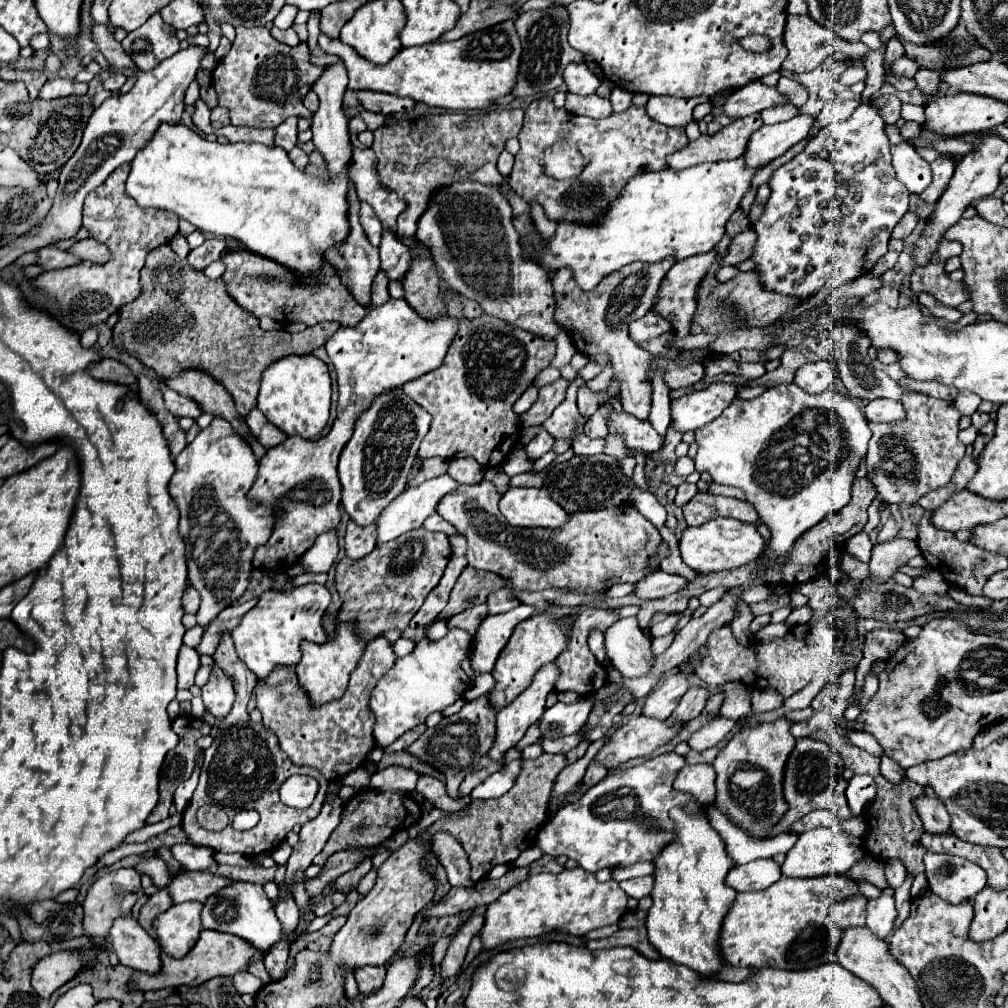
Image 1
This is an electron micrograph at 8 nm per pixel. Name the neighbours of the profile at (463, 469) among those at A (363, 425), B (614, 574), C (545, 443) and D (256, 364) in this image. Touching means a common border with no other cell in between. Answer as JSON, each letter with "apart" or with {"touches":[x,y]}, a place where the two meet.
{"A":"apart","B":{"touches":[472,484]},"C":"apart","D":"apart"}

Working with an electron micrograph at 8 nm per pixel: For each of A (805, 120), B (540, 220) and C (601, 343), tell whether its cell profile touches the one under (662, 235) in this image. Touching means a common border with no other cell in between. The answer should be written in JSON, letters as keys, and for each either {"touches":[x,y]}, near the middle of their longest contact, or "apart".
{"A":{"touches":[750,166]},"B":{"touches":[555,233]},"C":{"touches":[611,271]}}

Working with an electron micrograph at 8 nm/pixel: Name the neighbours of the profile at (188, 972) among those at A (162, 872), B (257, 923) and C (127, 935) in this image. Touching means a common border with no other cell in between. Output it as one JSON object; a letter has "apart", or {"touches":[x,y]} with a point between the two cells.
{"A":"apart","B":{"touches":[236,936]},"C":{"touches":[155,973]}}

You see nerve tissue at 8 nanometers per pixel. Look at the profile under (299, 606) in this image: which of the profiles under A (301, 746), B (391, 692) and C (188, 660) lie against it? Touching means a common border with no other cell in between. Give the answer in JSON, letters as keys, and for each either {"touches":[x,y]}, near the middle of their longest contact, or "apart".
{"A":{"touches":[275,668]},"B":"apart","C":"apart"}

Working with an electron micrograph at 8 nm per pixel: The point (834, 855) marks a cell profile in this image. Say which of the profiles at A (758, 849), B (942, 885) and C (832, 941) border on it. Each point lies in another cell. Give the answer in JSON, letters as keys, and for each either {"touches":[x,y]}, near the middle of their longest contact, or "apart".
{"A":{"touches":[794,844]},"B":"apart","C":{"touches":[814,876]}}

